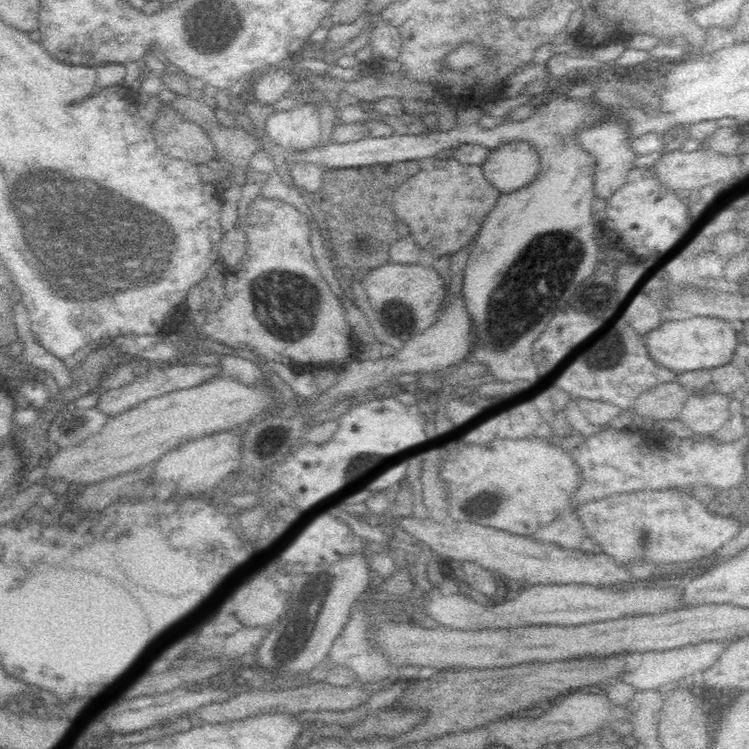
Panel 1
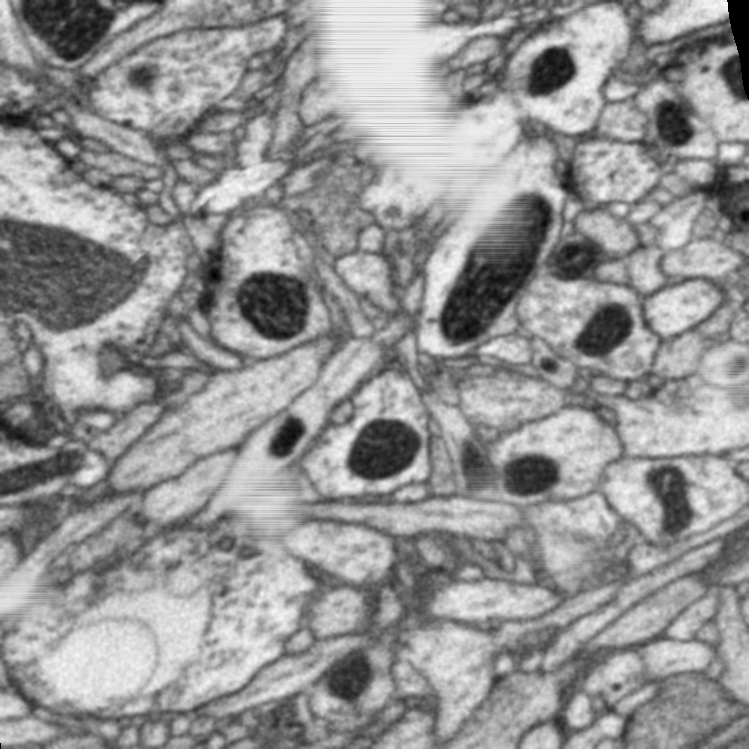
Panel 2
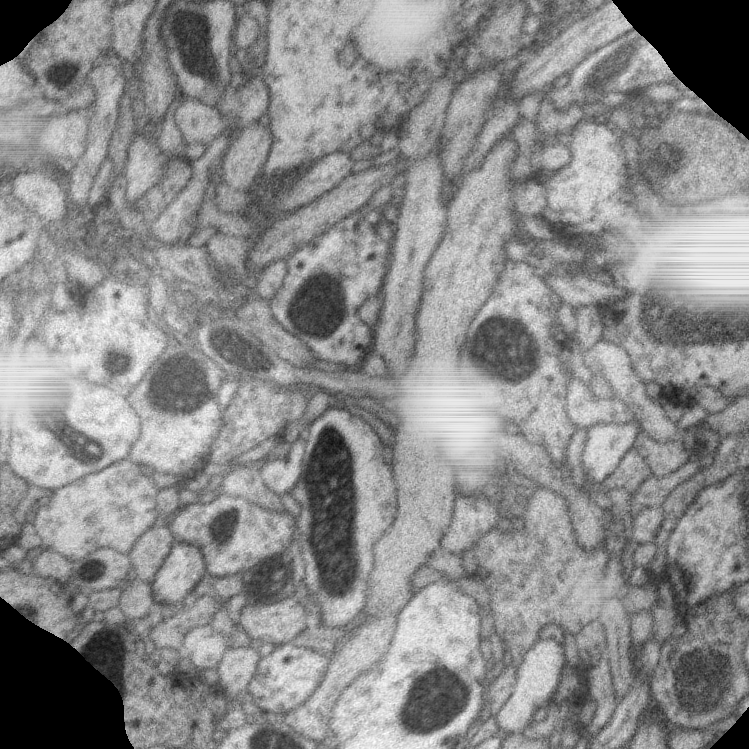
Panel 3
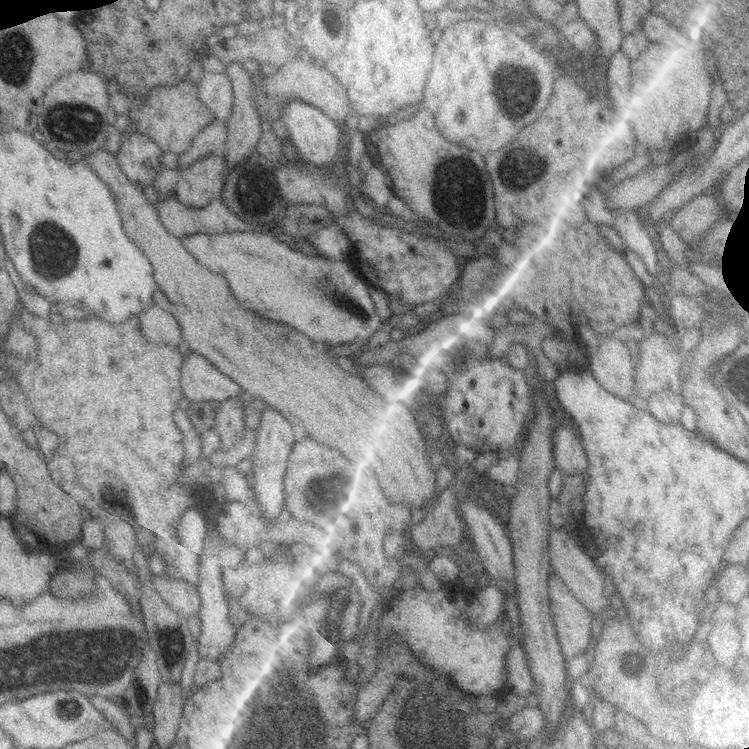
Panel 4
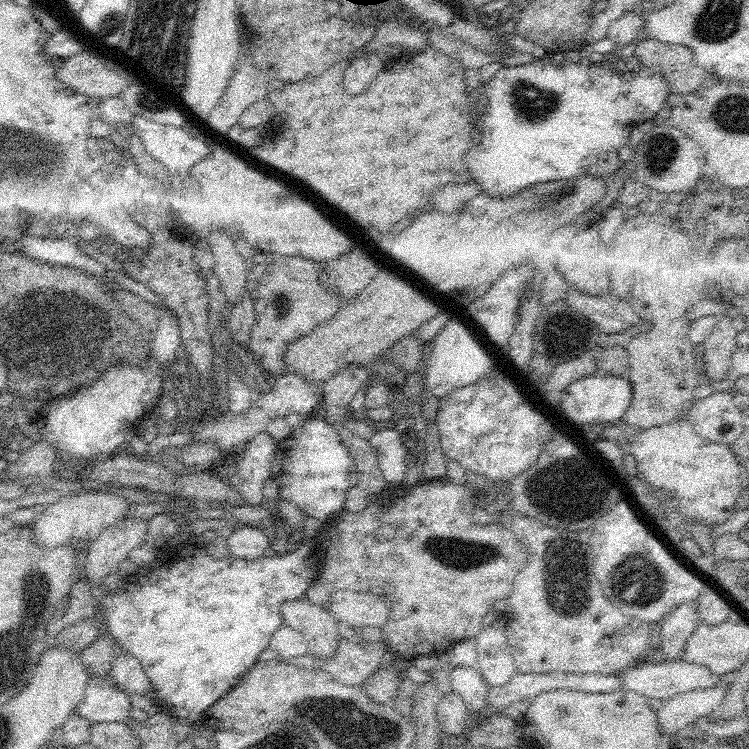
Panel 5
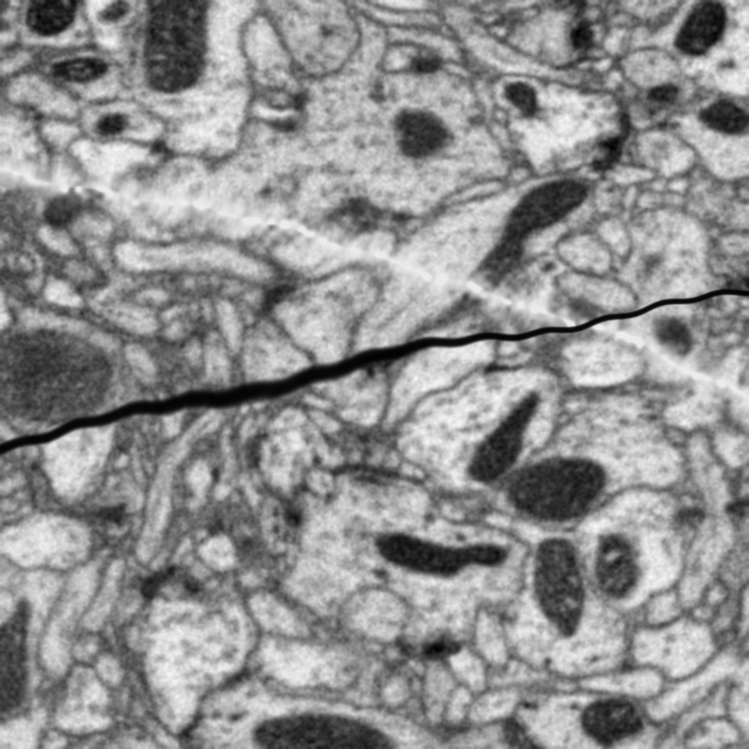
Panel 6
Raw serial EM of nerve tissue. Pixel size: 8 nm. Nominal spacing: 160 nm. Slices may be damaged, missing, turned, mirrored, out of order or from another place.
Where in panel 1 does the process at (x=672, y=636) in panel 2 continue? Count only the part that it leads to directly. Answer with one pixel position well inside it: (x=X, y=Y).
(x=657, y=669)

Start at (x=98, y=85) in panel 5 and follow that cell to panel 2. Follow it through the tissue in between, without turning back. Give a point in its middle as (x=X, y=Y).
(x=118, y=166)

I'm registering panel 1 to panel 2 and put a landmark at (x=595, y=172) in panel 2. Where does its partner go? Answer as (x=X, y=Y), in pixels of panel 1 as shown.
(x=627, y=222)

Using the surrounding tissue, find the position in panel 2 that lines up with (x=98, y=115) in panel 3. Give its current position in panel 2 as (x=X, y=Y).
(x=497, y=735)

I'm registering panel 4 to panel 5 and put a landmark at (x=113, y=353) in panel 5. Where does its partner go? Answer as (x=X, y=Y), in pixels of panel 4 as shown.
(x=424, y=641)

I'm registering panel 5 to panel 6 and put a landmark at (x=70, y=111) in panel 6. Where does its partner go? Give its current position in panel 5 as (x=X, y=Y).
(x=98, y=94)

